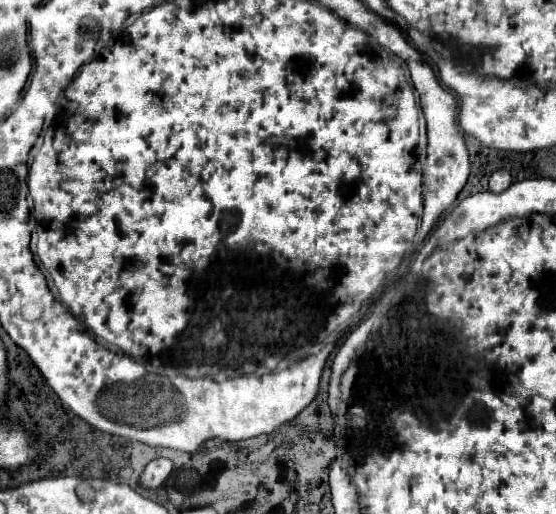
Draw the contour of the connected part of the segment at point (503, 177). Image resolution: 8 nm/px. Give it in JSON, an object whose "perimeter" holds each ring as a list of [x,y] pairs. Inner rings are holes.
{"perimeter":[[[499,169],[489,177],[489,191],[493,193],[505,191],[509,185],[511,185],[511,175],[505,169]]]}

